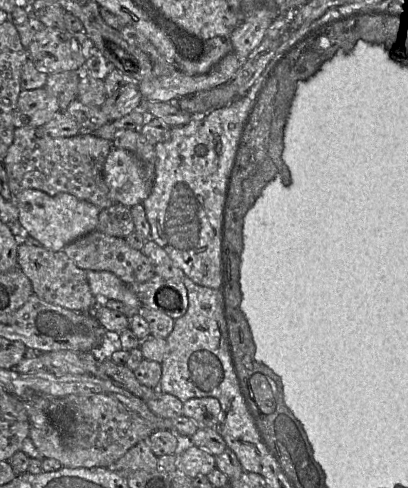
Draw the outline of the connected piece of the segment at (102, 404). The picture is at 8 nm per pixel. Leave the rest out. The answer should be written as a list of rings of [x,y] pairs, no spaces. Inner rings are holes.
[[[103,394],[72,395],[56,403],[49,410],[50,422],[43,427],[30,426],[29,436],[44,458],[53,458],[68,468],[93,468],[113,465],[130,448],[158,430],[149,421],[124,406],[120,401]]]

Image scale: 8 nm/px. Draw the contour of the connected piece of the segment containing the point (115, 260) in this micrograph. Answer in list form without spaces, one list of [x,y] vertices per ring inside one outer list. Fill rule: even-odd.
[[[97,229],[69,243],[63,251],[79,268],[111,272],[125,284],[146,282],[155,275],[150,259],[141,250],[130,247],[125,238],[110,236]]]

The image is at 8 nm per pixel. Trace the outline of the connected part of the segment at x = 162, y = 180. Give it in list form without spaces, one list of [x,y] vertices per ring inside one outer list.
[[[265,70],[264,73],[256,80],[254,85],[247,91],[247,93],[244,96],[238,99],[234,99],[233,102],[230,103],[229,105],[217,108],[215,110],[212,110],[211,112],[199,112],[196,114],[192,114],[192,119],[187,124],[177,127],[171,127],[170,139],[165,142],[157,143],[154,146],[157,156],[155,162],[156,171],[155,182],[151,194],[142,203],[147,215],[147,220],[150,224],[151,239],[167,252],[167,254],[170,256],[176,267],[180,268],[187,277],[189,277],[195,284],[200,286],[219,289],[221,285],[220,237],[221,237],[222,208],[224,204],[224,197],[228,183],[228,178],[235,158],[244,122],[269,72],[270,70]]]

